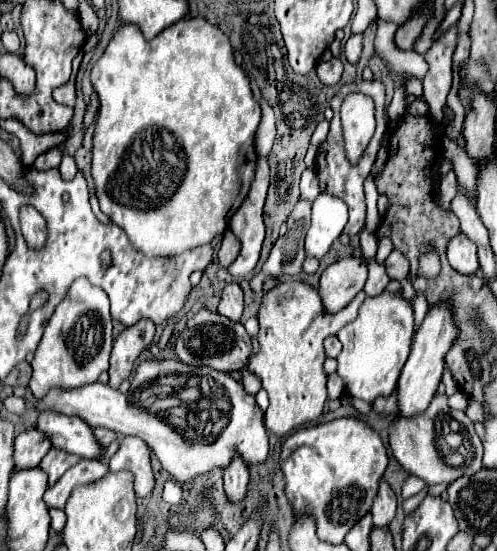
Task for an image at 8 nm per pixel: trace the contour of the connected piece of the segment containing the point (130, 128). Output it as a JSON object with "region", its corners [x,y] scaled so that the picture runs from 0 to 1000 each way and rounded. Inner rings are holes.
{"region":[[[368,33],[352,40],[348,47],[332,51],[308,73],[292,73],[280,47],[252,44],[231,58],[219,83],[211,87],[211,98],[191,116],[183,131],[183,149],[203,185],[199,218],[195,218],[191,247],[187,247],[187,301],[183,301],[183,319],[191,327],[191,352],[199,359],[203,381],[223,396],[227,407],[235,407],[260,428],[260,439],[268,443],[268,450],[300,468],[356,465],[364,457],[421,443],[433,425],[449,425],[449,417],[461,407],[457,392],[469,370],[477,381],[501,348],[509,312],[513,312],[513,294],[517,294],[517,283],[509,276],[509,247],[525,218],[525,196],[509,181],[501,145],[493,142],[489,127],[473,116],[461,69],[437,47],[425,47],[408,33]]]}

